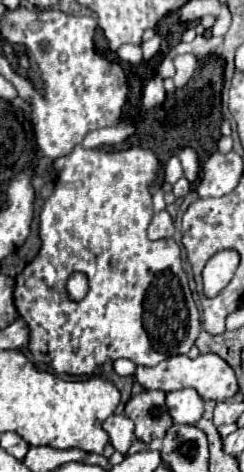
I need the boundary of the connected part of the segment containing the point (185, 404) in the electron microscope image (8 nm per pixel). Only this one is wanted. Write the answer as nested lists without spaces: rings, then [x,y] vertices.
[[[193,388],[169,392],[165,404],[175,424],[195,424],[203,414],[203,400]]]

